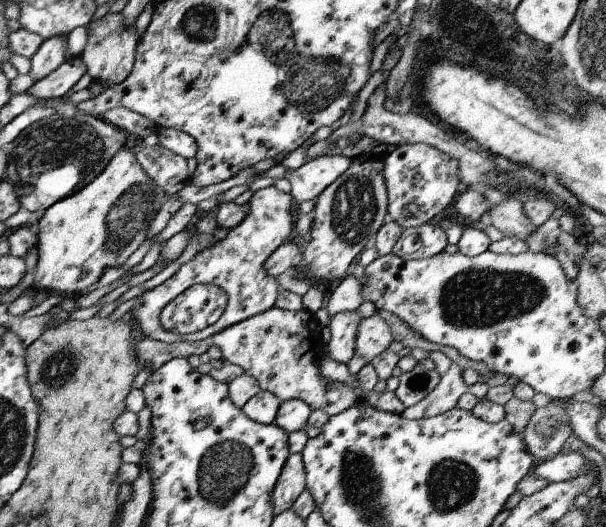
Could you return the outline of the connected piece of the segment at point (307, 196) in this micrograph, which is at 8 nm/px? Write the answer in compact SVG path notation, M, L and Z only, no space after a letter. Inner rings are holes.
M319 155L294 171L284 168L281 163L276 164L262 177L287 178L291 184L290 195L298 205L317 198L350 164L351 159L342 155ZM286 171L291 171L291 176L286 177Z

